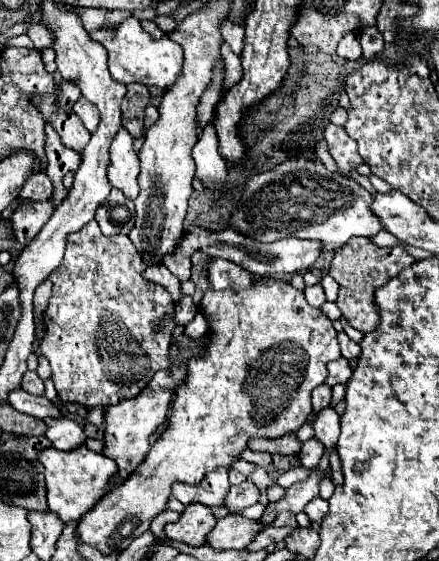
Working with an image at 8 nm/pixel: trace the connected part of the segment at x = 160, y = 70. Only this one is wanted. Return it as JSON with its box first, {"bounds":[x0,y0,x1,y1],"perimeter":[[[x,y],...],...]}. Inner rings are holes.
{"bounds":[90,17,184,89],"perimeter":[[[130,17],[126,21],[122,21],[116,29],[98,29],[98,31],[90,31],[90,37],[94,41],[100,41],[106,49],[108,49],[108,67],[110,73],[116,81],[128,85],[128,83],[144,83],[144,85],[156,85],[162,89],[170,89],[176,79],[182,73],[182,65],[184,65],[184,49],[178,47],[176,41],[172,41],[168,35],[164,35],[162,39],[152,39],[138,23],[138,19]]]}

